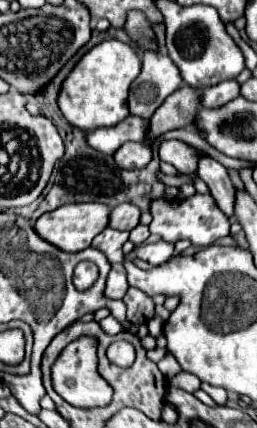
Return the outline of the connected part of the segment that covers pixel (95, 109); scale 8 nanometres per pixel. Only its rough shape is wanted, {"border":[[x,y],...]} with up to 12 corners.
{"border":[[101,41],[63,79],[59,111],[91,131],[129,115],[141,59]]}

